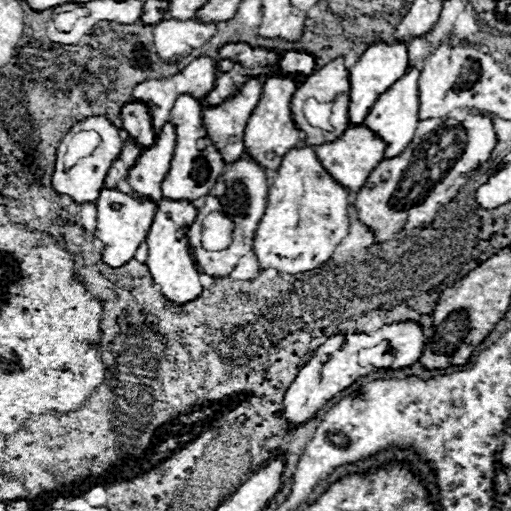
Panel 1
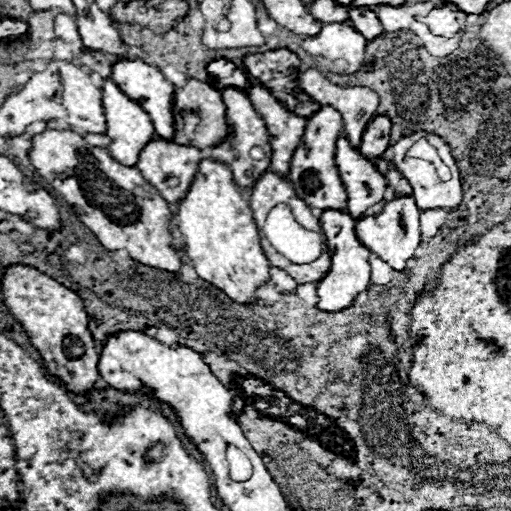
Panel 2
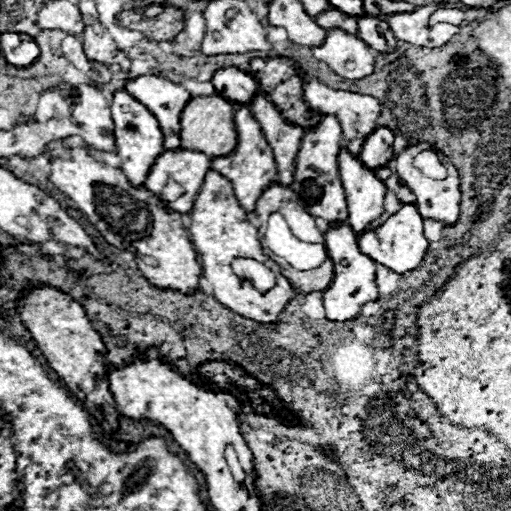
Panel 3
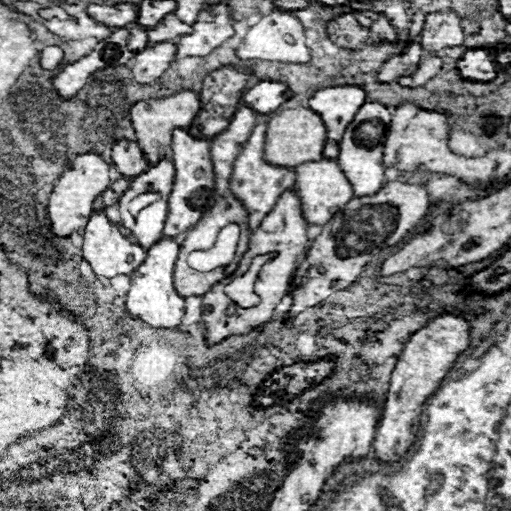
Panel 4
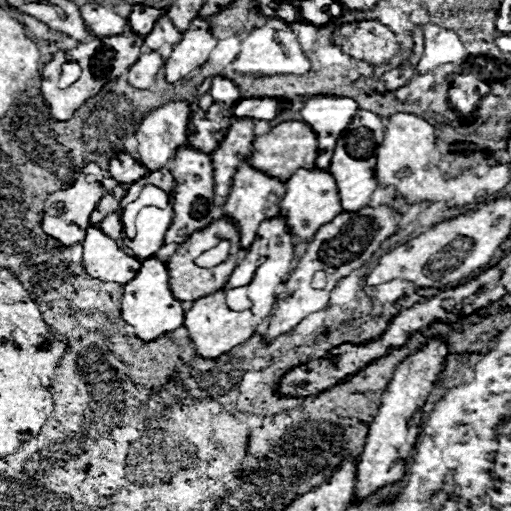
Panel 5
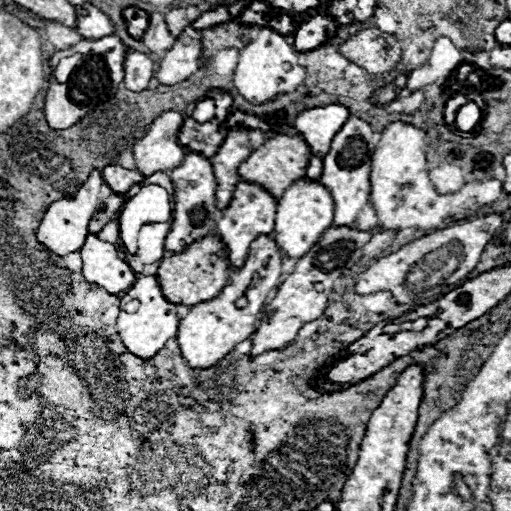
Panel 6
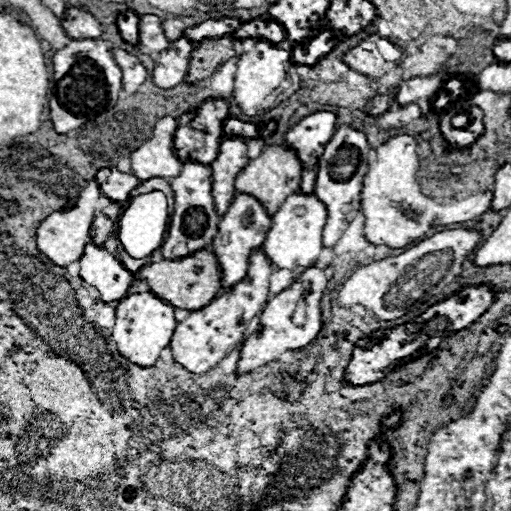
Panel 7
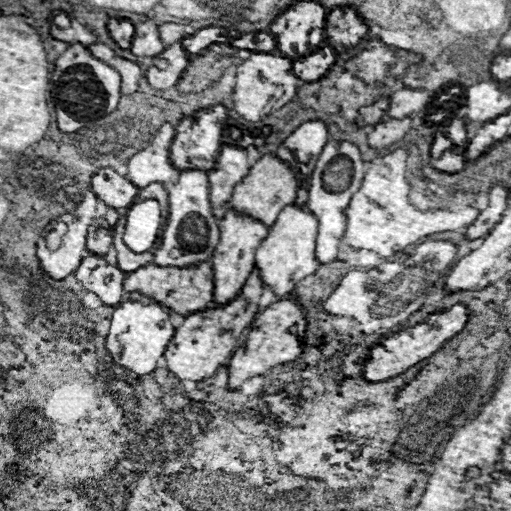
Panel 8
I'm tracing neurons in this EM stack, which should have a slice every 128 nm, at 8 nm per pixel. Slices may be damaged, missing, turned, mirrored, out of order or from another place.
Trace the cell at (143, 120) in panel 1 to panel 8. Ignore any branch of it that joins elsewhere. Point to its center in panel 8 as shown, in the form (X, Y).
(116, 192)

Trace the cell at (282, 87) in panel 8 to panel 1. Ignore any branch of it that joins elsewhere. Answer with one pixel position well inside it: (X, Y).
(286, 0)

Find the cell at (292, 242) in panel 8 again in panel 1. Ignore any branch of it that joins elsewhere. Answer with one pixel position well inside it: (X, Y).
(349, 162)

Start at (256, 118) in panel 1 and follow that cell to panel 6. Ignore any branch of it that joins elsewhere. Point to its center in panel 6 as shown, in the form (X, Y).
(252, 213)

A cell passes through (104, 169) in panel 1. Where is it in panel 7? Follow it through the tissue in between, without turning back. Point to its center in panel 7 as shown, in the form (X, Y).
(62, 237)

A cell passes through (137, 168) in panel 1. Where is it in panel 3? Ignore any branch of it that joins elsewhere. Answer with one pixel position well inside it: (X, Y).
(367, 193)

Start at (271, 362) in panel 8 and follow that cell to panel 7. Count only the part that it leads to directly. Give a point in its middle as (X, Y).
(276, 334)

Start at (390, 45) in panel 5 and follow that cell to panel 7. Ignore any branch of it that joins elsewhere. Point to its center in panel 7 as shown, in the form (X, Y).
(366, 59)

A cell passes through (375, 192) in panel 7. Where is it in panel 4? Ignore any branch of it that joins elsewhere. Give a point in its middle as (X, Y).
(418, 139)

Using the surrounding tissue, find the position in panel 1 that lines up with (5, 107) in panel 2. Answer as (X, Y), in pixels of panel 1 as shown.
(505, 107)

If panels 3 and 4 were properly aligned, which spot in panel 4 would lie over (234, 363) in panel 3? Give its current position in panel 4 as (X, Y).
(276, 363)

